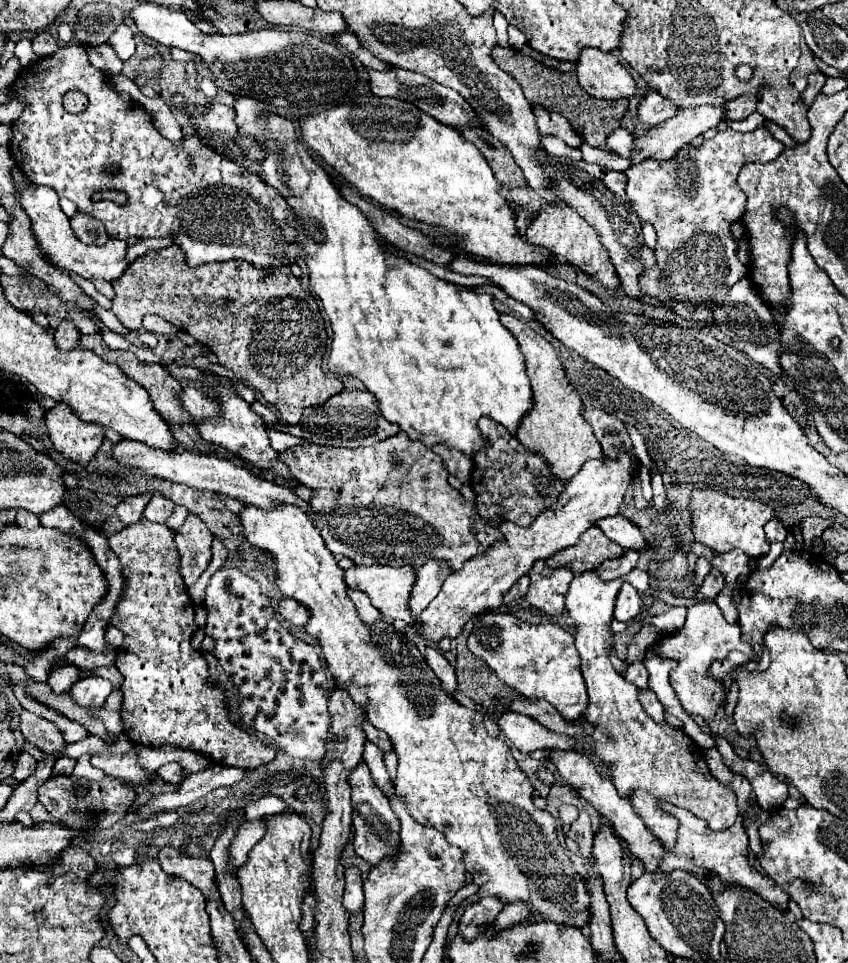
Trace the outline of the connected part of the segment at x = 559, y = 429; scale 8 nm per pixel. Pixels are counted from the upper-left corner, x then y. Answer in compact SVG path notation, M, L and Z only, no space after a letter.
M500 314L500 322L512 332L512 336L518 340L520 350L526 358L526 374L530 378L532 386L532 410L524 414L520 420L516 438L530 450L536 450L542 454L548 462L552 472L562 478L570 480L586 460L590 458L604 458L602 448L592 432L592 426L582 418L582 402L578 392L572 388L564 366L560 364L552 344L544 340L538 332L534 332L528 324L522 320L510 316L510 314Z

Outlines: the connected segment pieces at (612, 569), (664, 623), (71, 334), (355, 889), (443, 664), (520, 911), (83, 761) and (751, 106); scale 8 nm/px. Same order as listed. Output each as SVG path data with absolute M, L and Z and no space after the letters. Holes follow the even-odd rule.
M628 548L628 550L624 550L624 556L622 556L622 558L604 560L604 562L596 568L596 572L598 572L604 580L622 578L622 576L626 576L626 574L636 566L638 558L640 558L640 554L638 554L636 550L632 550L632 548Z
M678 606L670 609L666 613L646 617L643 620L643 624L653 625L660 631L671 634L683 627L686 615L687 608Z
M62 320L62 324L56 328L56 344L62 348L62 350L70 350L74 346L78 346L78 340L80 340L80 330L74 326L72 320Z
M356 866L346 868L346 888L344 888L344 908L348 916L360 914L364 910L364 894L362 894L362 878Z
M424 648L424 658L428 662L428 666L436 672L436 676L440 678L444 690L448 694L452 694L456 690L456 674L454 674L454 666L440 654L440 650L436 648Z
M517 902L516 904L509 904L504 906L503 910L497 916L493 924L495 926L489 926L486 931L486 935L491 938L494 933L499 929L508 928L512 923L523 922L530 916L530 909L523 902Z
M82 756L76 764L76 770L72 772L72 778L88 778L88 780L102 780L104 778L104 772L96 770L90 766L90 756ZM94 770L94 772L92 772Z
M738 96L736 100L730 100L724 106L724 120L744 120L752 112L756 112L756 96Z

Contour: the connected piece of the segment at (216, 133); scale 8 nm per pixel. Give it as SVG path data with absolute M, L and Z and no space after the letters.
M214 102L208 110L208 116L202 120L194 120L194 124L206 146L236 162L238 166L260 174L256 162L264 158L264 152L252 138L240 136L238 126L234 122L234 108Z

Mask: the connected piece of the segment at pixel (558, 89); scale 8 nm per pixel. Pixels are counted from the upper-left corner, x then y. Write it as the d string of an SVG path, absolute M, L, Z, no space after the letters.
M496 46L492 50L492 58L494 58L494 62L502 70L506 70L508 74L514 76L514 80L522 86L524 96L530 102L542 104L546 110L558 112L558 114L566 116L570 126L574 128L574 132L584 142L588 142L590 146L596 146L596 148L606 148L606 144L604 144L606 136L614 128L620 126L620 120L626 114L626 108L628 108L628 100L626 98L620 98L620 100L600 100L600 98L588 96L588 92L584 92L584 88L580 88L574 70L572 72L560 72L560 70L546 68L544 64L536 62L534 58L524 56L520 52L516 52L516 50L510 50L510 48Z

